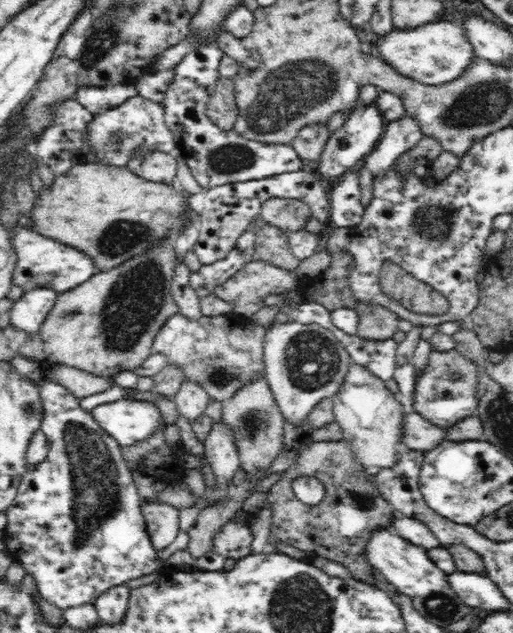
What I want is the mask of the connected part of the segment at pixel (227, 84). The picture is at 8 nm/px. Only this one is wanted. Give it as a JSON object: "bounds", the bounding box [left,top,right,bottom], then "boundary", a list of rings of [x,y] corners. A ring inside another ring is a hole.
{"bounds":[206,76,238,130],"boundary":[[[219,76],[215,82],[214,92],[206,104],[206,114],[215,126],[224,130],[232,130],[238,115],[234,102],[234,81],[233,79]]]}

